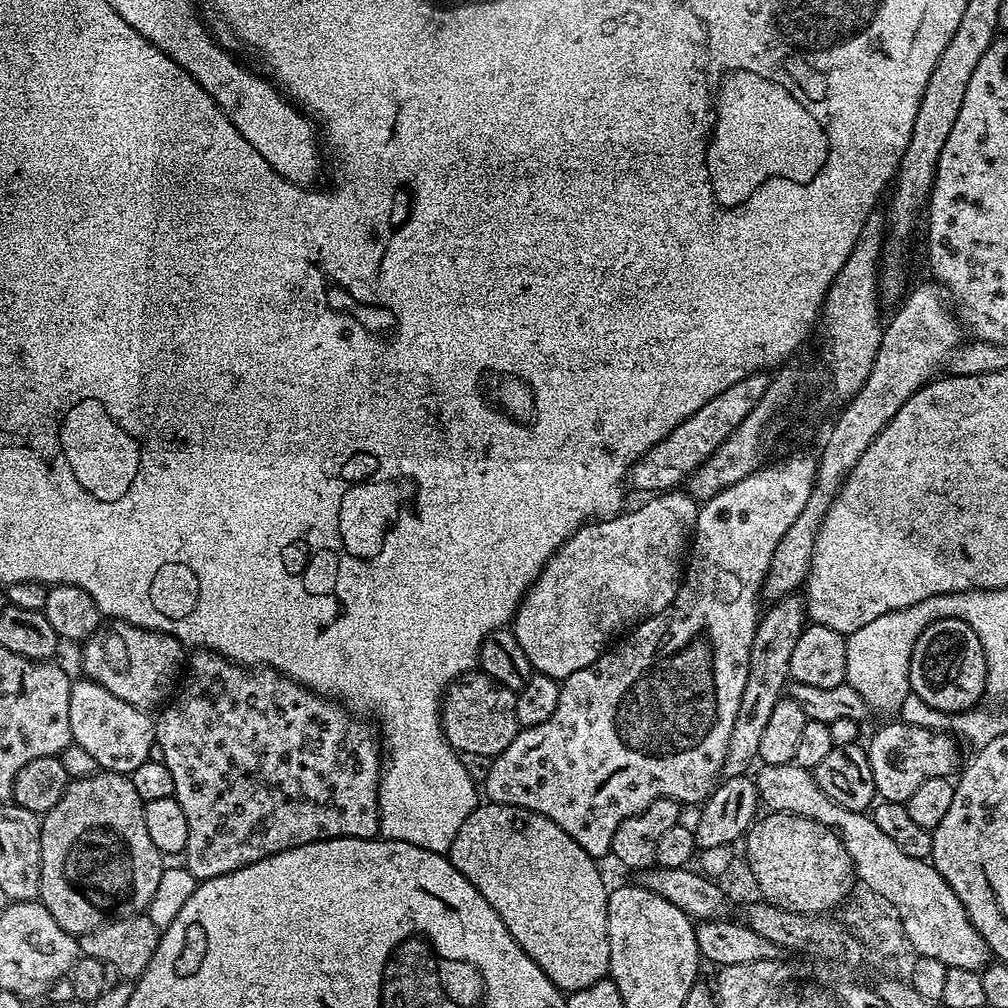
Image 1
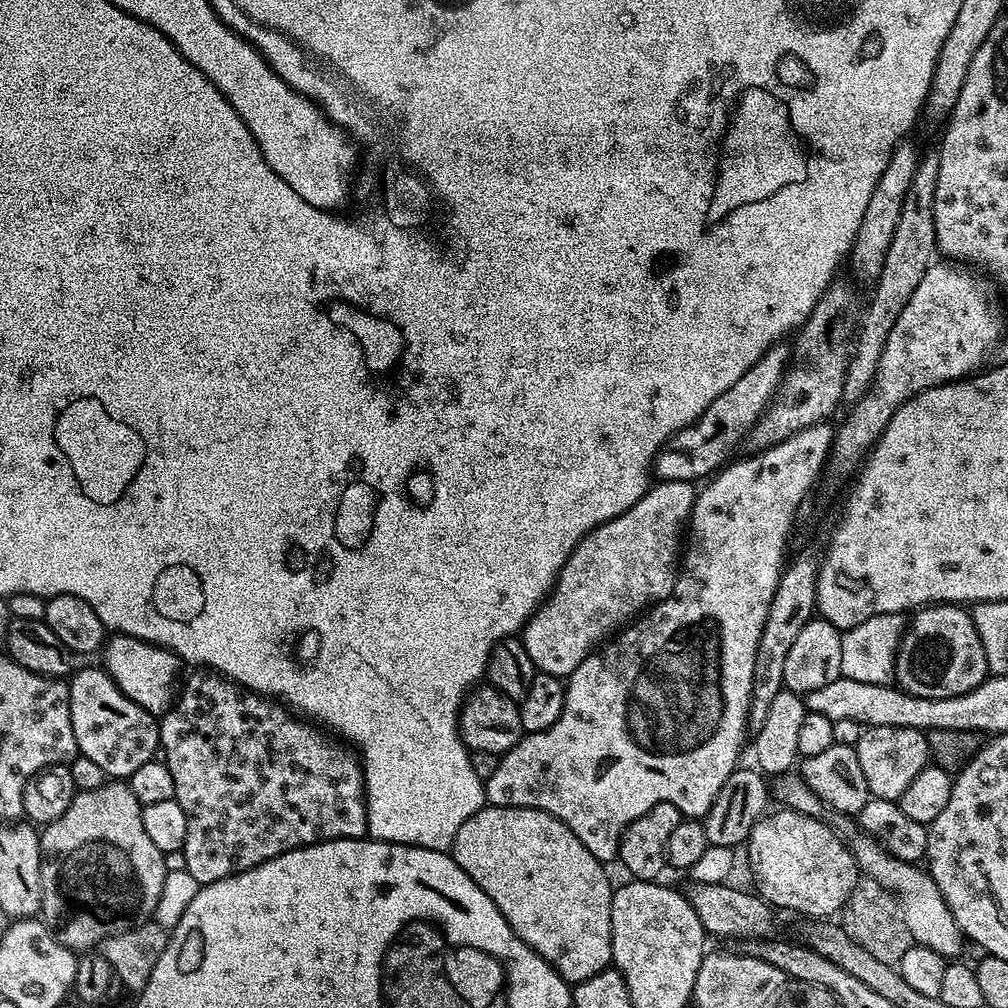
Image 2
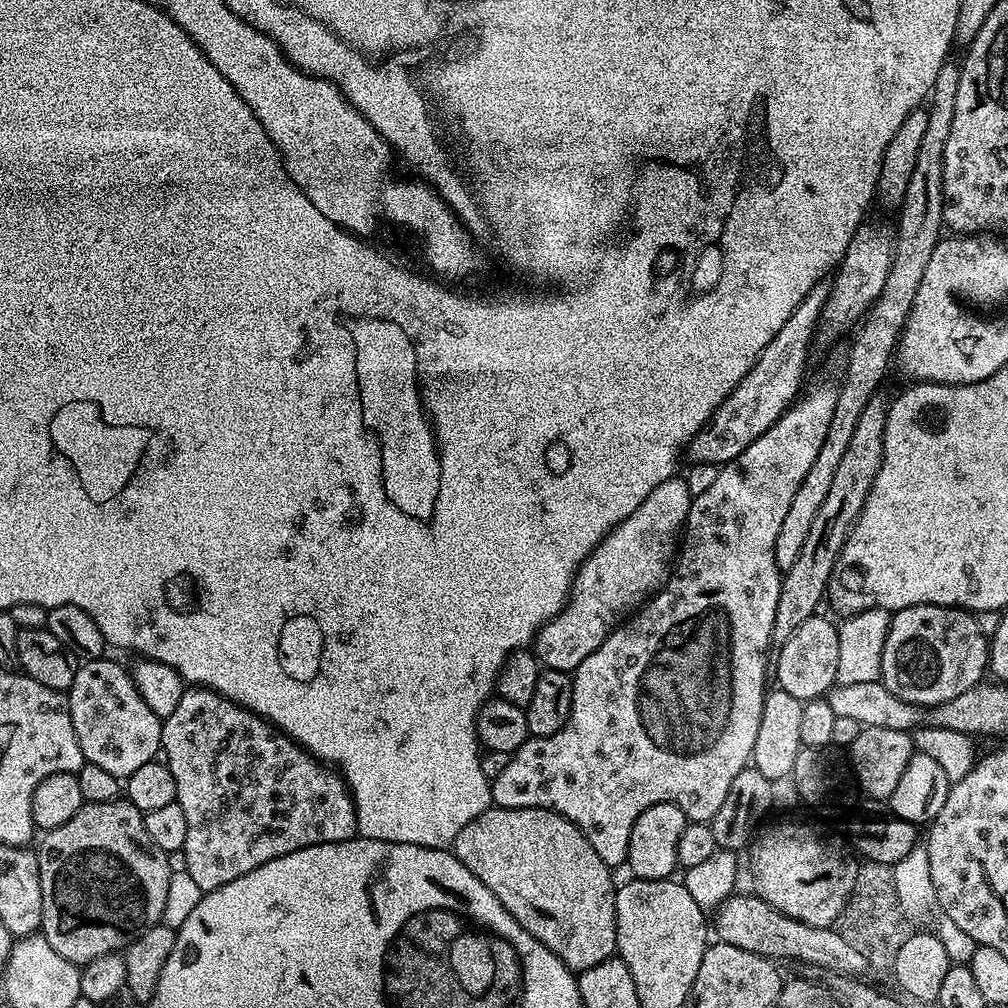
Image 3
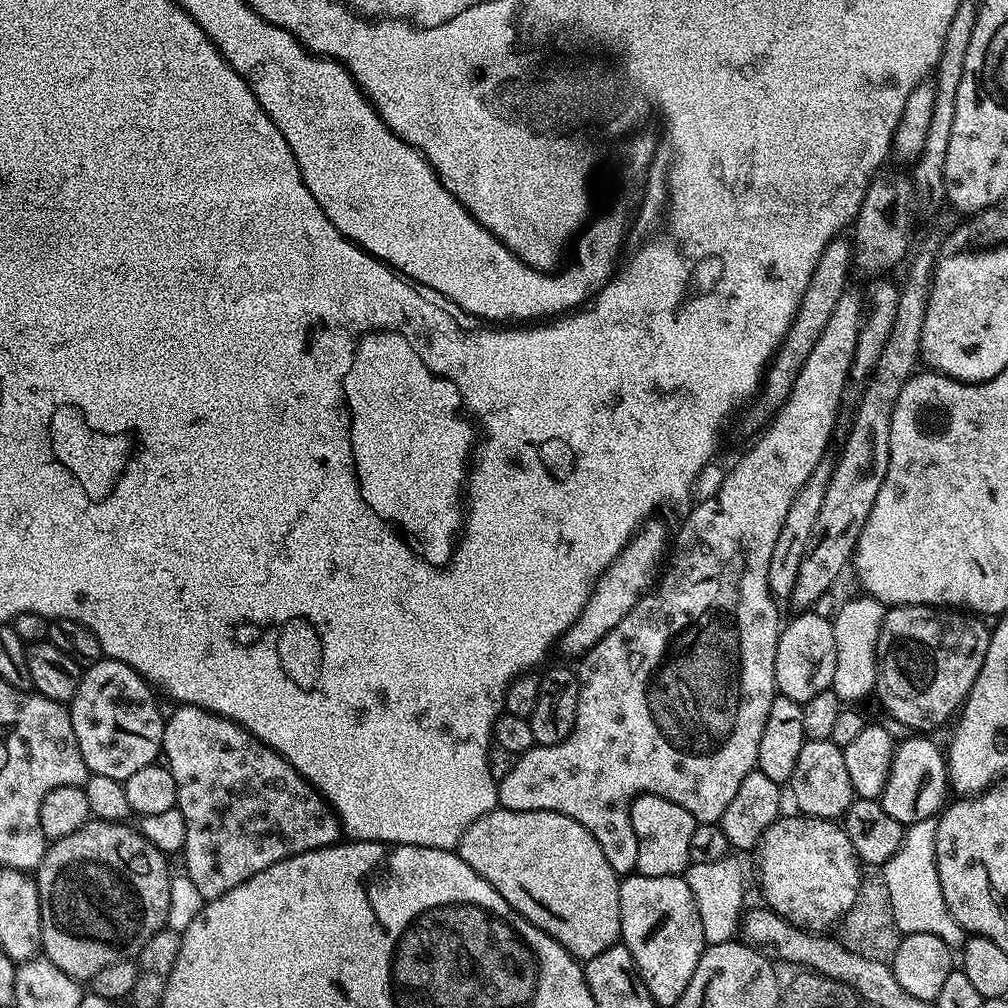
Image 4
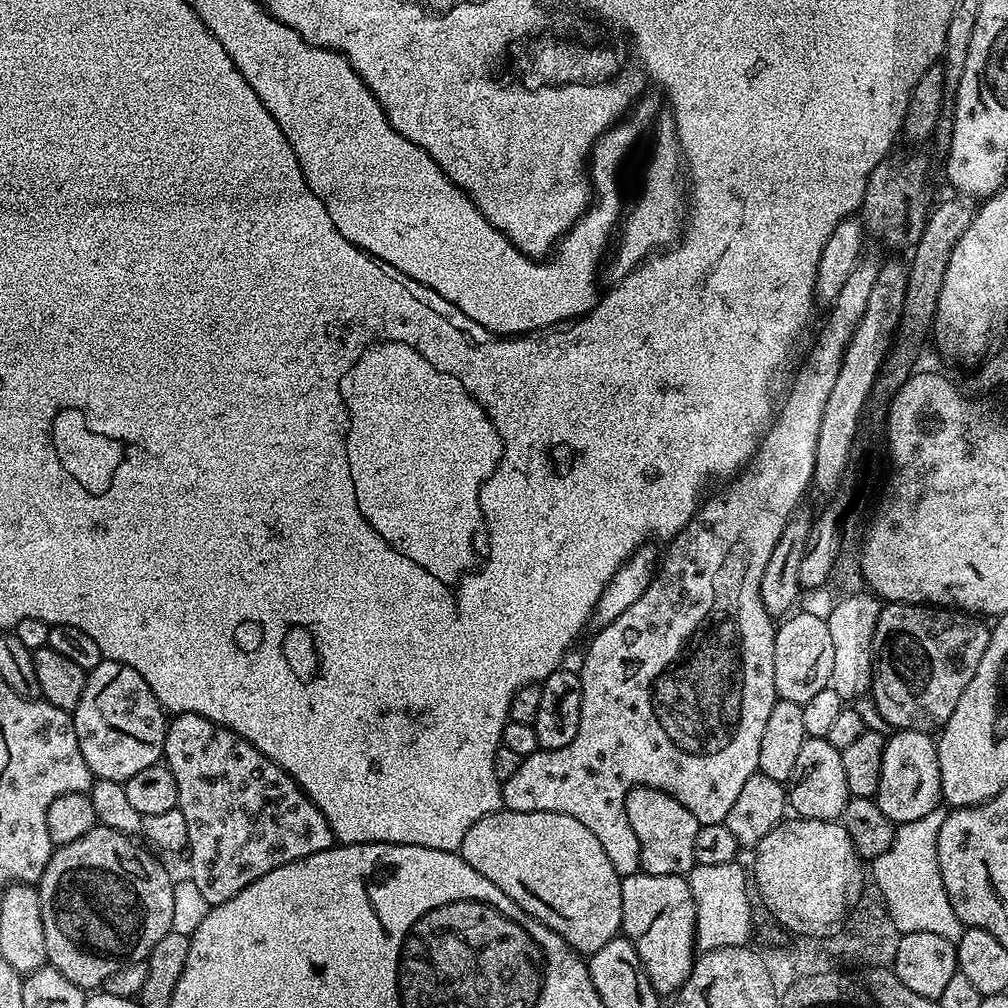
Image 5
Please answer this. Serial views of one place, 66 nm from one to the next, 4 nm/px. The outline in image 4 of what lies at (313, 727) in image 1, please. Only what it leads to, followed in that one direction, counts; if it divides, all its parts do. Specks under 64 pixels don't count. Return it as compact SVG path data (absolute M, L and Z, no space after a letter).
M180 704L164 722L163 759L174 774L176 807L186 818L183 871L204 901L217 900L262 870L311 848L329 848L341 839L339 819L332 805L304 779L304 775L269 744L233 720L194 704Z

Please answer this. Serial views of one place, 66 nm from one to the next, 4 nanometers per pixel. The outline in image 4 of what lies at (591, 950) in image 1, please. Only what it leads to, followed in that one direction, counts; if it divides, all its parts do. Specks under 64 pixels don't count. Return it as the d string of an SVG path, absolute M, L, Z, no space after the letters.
M497 806L462 834L458 855L474 874L490 882L517 914L557 940L577 960L587 962L620 940L621 877L606 862L594 834L574 818L557 812L515 812Z

